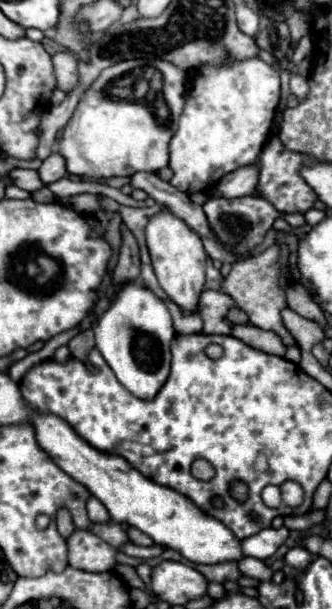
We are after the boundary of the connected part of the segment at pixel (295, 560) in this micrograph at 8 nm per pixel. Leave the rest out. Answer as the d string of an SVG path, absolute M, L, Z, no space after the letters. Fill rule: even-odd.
M292 548L286 556L284 556L284 562L296 570L304 570L308 568L308 564L312 562L312 554L306 550L306 548Z

